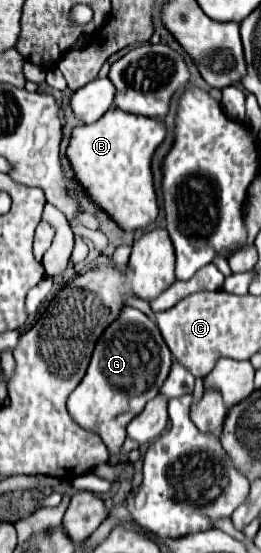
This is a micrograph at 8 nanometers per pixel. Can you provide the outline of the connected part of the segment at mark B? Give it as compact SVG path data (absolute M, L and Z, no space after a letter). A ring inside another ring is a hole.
M111 108L93 124L73 128L65 156L71 164L75 182L87 198L123 230L147 230L157 218L157 196L151 176L151 156L165 138L165 124L155 118L127 114Z

